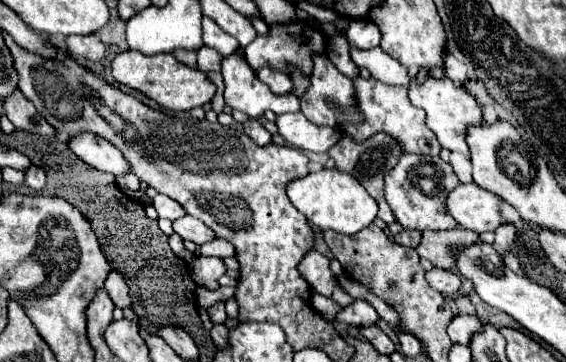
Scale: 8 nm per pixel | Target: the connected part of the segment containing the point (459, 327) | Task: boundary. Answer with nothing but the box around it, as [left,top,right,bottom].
[447,315,481,345]

